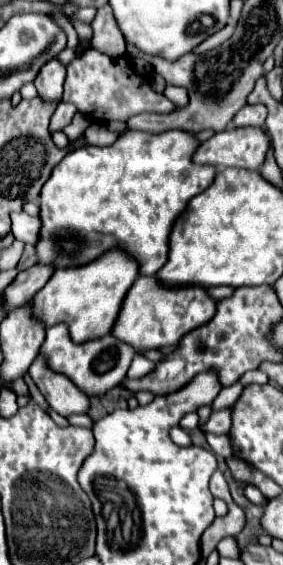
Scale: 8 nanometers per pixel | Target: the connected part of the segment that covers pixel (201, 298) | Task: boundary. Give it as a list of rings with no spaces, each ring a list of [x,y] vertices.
[[[138,277],[124,297],[110,335],[122,343],[128,343],[136,353],[170,347],[176,345],[188,331],[208,323],[212,319],[214,305],[216,301],[210,299],[202,287],[170,289],[160,285],[156,277]]]

